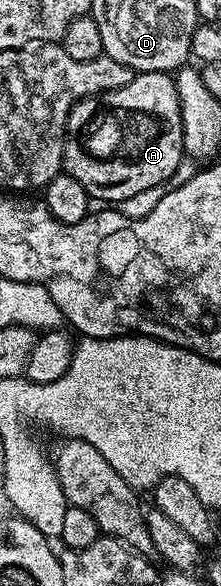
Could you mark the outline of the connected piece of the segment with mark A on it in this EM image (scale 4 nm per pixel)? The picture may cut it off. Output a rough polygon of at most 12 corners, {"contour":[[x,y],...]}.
{"contour":[[173,74],[81,99],[64,173],[118,204],[184,157]]}

